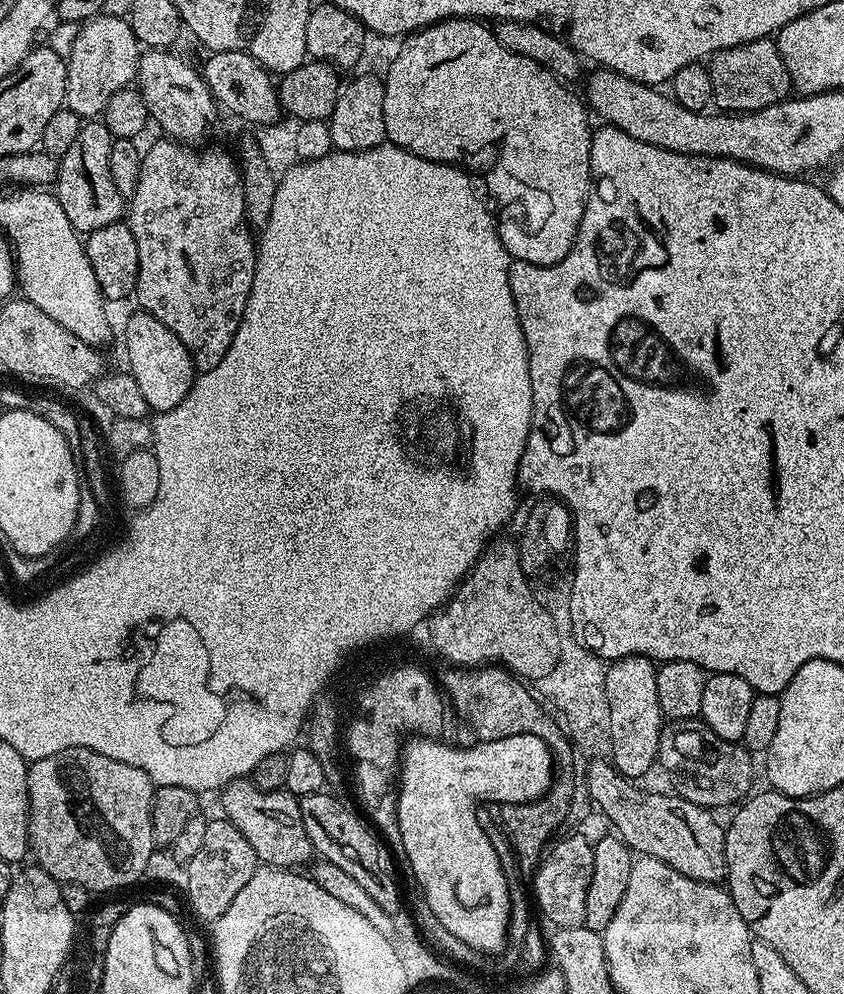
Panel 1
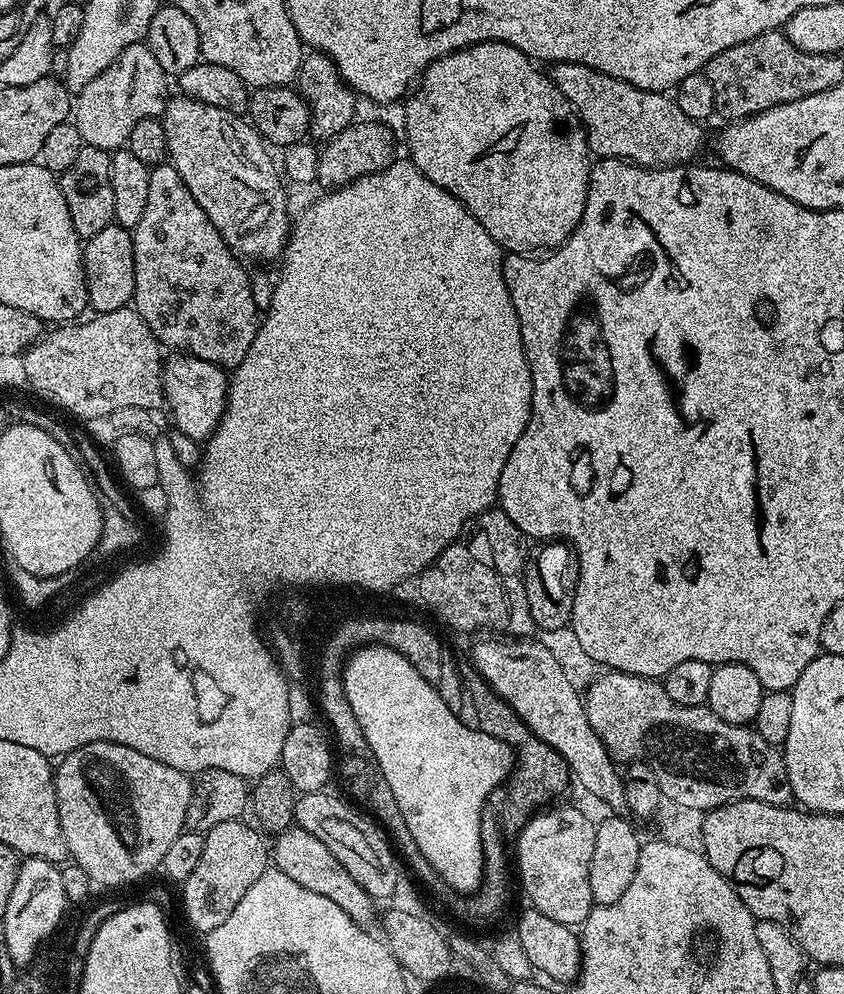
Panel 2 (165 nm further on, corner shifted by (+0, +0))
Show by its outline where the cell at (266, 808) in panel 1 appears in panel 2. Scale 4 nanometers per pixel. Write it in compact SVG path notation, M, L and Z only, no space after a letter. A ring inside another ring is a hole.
M293 826L279 833L275 840L274 864L282 874L294 878L294 882L298 882L300 886L306 886L306 890L314 890L314 894L330 898L334 906L342 906L342 910L350 914L355 924L371 925L371 920L376 916L377 901L373 900L370 894L366 894L366 890L362 890L362 886L354 882L354 878L350 878L346 866L342 866L342 862L338 862L334 854L330 854L328 847L317 836L304 828Z

